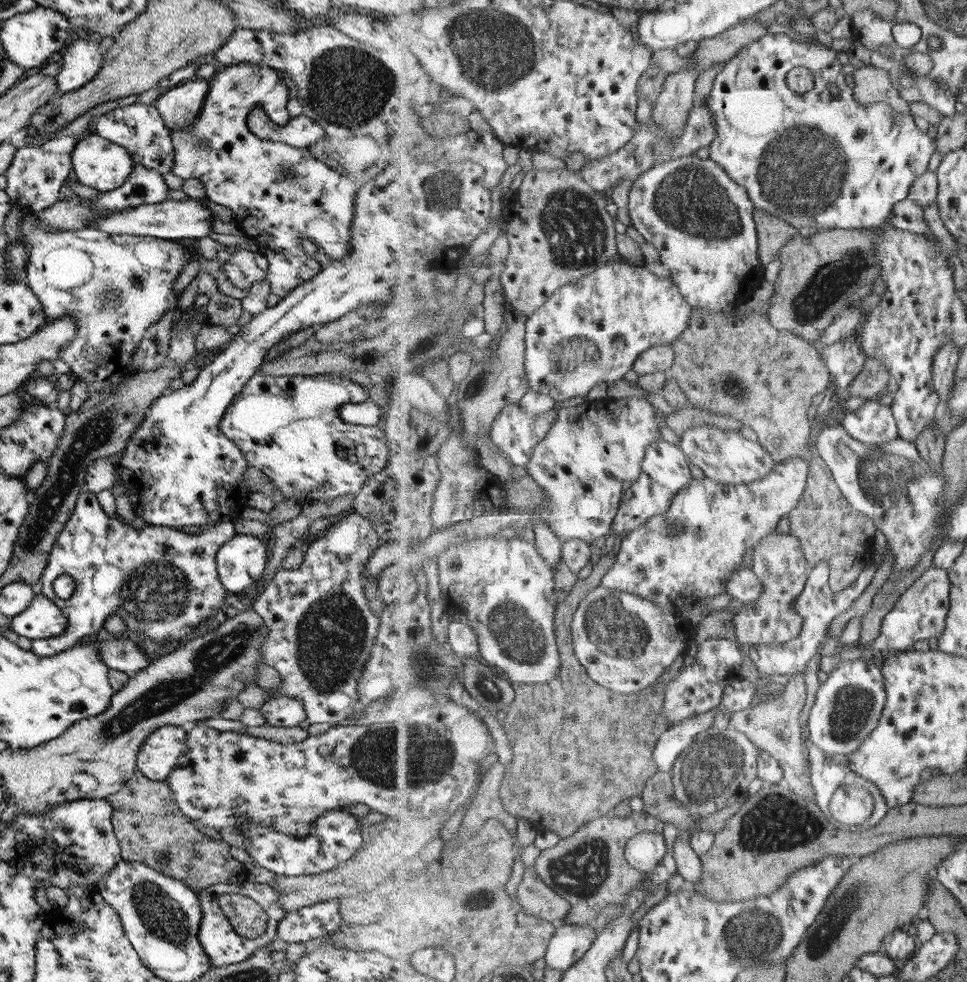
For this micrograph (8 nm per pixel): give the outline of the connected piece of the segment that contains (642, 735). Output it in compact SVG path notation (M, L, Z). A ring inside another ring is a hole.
M611 559L600 561L593 568L592 575L578 579L564 601L557 605L556 635L562 658L557 680L550 680L549 684L521 684L520 681L512 680L515 700L509 704L505 718L500 721L510 748L513 749L511 764L506 766L505 776L499 786L499 798L505 812L515 818L524 818L537 830L553 830L561 838L577 835L589 822L612 814L617 804L625 804L625 800L633 800L634 796L640 797L645 782L652 780L659 771L653 756L657 740L670 729L669 719L662 713L666 703L667 684L652 685L647 692L640 691L639 696L621 696L622 692L601 686L593 680L576 655L572 631L574 616L584 598L600 586L598 577L603 578L611 566Z

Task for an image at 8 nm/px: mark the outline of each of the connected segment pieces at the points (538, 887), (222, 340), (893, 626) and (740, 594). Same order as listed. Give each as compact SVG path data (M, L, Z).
M536 866L524 870L516 898L531 915L551 921L557 928L567 924L566 916L571 910L571 903L541 879Z
M211 324L203 326L193 339L195 353L199 354L199 358L201 358L201 361L195 366L197 370L217 356L230 341L231 335L226 333L225 328Z
M934 565L918 578L884 618L881 634L873 642L875 654L912 650L917 640L939 638L945 630L946 618L949 616L951 583L949 570Z
M738 568L733 576L730 576L726 584L726 592L735 601L742 601L745 604L755 603L764 595L765 585L751 569Z

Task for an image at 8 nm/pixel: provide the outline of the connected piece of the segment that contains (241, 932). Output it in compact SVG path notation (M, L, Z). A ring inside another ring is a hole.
M243 894L222 895L218 905L223 909L223 916L229 921L239 937L255 939L263 935L266 912L257 903Z

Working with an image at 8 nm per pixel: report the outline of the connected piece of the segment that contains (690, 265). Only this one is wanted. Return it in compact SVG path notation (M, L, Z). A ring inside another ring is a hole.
M693 154L654 166L634 182L627 208L631 226L654 245L660 261L670 271L669 278L677 284L692 308L723 313L729 304L750 302L753 290L763 280L760 240L754 219L757 206L748 190L733 180L716 160L703 160Z

